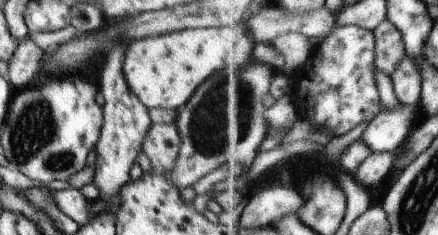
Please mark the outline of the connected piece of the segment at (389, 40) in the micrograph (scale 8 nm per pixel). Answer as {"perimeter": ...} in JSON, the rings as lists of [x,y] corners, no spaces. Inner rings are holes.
{"perimeter":[[[389,18],[375,30],[377,34],[376,66],[393,75],[402,59],[408,55],[402,30]]]}

